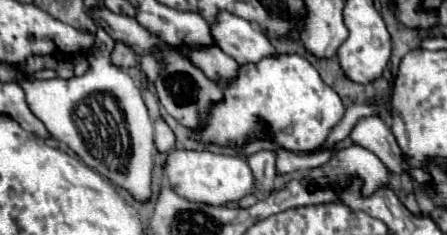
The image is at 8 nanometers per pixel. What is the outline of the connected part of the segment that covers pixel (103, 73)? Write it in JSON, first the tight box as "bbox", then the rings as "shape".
{"bbox":[16,31,154,203],"shape":[[[96,31],[96,43],[88,51],[88,63],[90,69],[82,77],[72,79],[26,79],[26,73],[18,73],[16,83],[26,93],[26,103],[32,109],[32,113],[44,123],[44,127],[50,131],[52,137],[58,141],[64,141],[88,167],[110,179],[120,189],[126,189],[134,201],[146,203],[152,197],[152,151],[154,151],[154,127],[152,119],[148,115],[148,109],[142,99],[142,91],[134,77],[122,69],[116,67],[110,61],[110,53],[114,49],[116,41],[106,31]]]}

